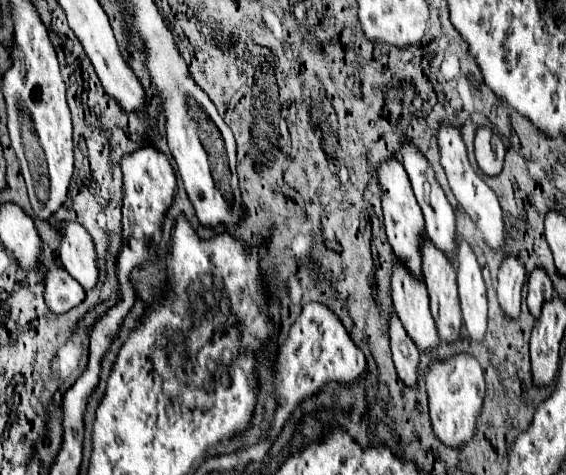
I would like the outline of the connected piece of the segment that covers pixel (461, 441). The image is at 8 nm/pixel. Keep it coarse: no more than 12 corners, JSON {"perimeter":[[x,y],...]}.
{"perimeter":[[460,353],[424,383],[436,437],[462,451],[478,435],[484,375]]}

